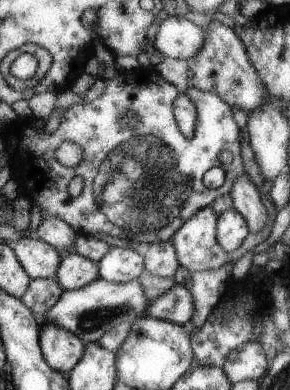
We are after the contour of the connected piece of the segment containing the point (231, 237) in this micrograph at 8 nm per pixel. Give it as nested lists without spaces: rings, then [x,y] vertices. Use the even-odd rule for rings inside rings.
[[[228,209],[218,216],[217,242],[225,252],[233,254],[243,244],[249,232],[245,218],[237,210]]]

